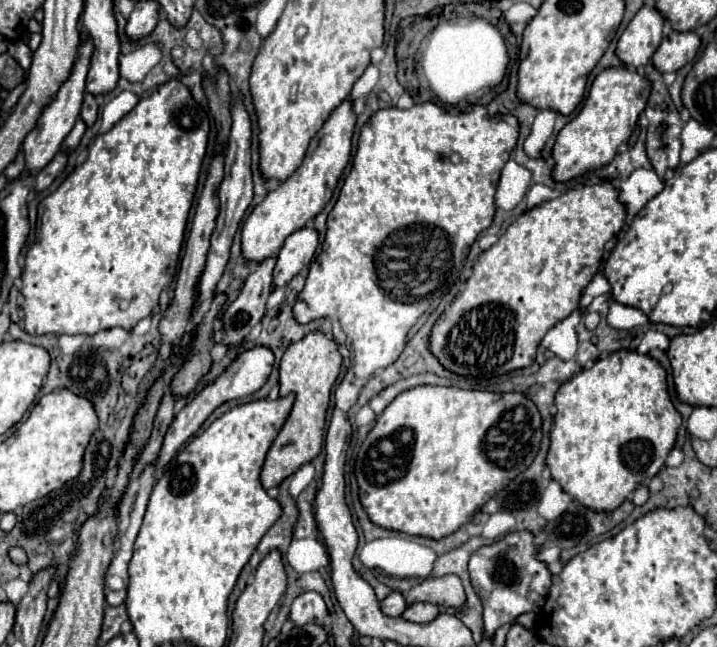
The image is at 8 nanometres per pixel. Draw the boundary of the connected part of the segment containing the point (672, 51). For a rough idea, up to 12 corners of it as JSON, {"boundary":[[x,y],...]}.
{"boundary":[[670,30],[652,62],[676,72],[700,48],[696,32]]}

